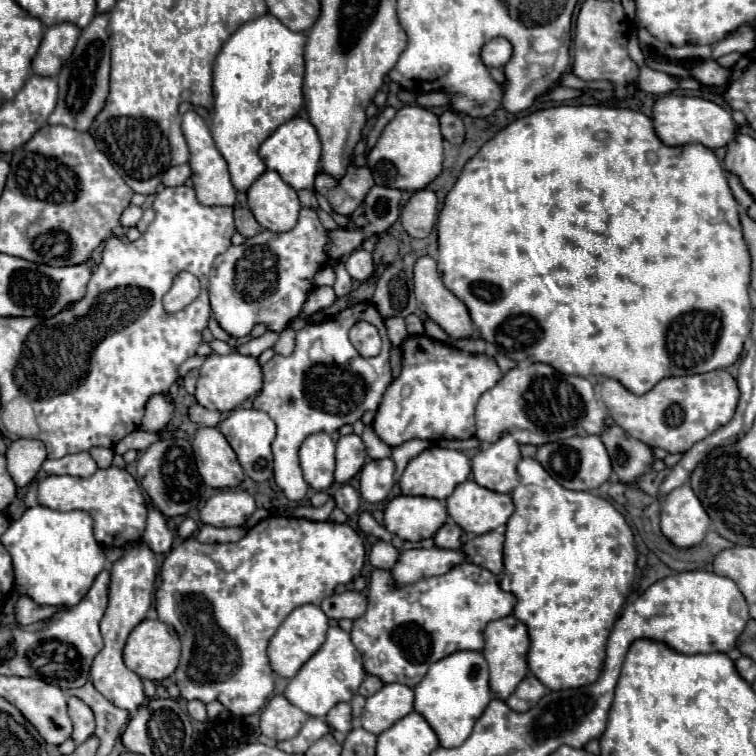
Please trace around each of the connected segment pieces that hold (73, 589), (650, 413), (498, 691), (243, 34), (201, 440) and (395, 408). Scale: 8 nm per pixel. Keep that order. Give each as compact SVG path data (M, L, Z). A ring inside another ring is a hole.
M45 506L27 508L1 536L13 558L13 590L37 604L75 606L87 594L95 576L105 568L103 548L93 538L93 520L81 510L57 512Z
M713 370L707 374L663 378L643 396L635 396L617 380L605 378L599 388L599 396L613 422L633 438L649 444L651 448L687 452L695 442L707 438L733 418L739 402L739 388L727 370Z
M505 616L501 620L489 622L489 626L485 628L483 656L489 664L489 674L491 674L489 688L497 698L507 700L513 694L513 690L517 688L517 684L527 676L527 650L529 650L527 628L515 616Z
M263 14L263 16L255 18L255 20L249 20L249 22L241 24L241 26L229 36L229 40L223 44L221 52L219 52L217 58L215 58L215 66L213 66L213 90L217 90L217 94L215 94L213 128L211 128L211 132L213 132L213 140L215 140L217 150L221 152L221 156L225 158L225 162L227 162L227 166L229 166L231 182L233 182L233 186L235 186L237 190L241 190L241 192L245 192L245 190L265 172L265 162L263 162L263 160L259 158L259 154L257 154L257 148L261 146L261 142L263 142L265 138L269 138L269 134L273 134L273 130L277 130L277 126L281 126L281 124L285 124L289 118L293 118L293 116L303 108L303 104L305 104L305 98L303 98L303 46L305 46L305 38L307 38L305 32L293 32L293 30L289 30L285 24L281 24L275 16Z
M199 428L193 440L193 452L203 482L211 488L237 488L245 474L225 436L217 428Z
M409 336L401 344L403 368L389 386L375 414L373 430L389 446L411 438L421 440L465 440L475 436L475 406L483 392L501 380L501 370L489 356L473 356L451 350L429 336Z

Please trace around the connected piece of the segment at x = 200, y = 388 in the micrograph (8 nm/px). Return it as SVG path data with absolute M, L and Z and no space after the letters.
M227 354L227 356L207 356L201 370L199 370L195 398L207 410L217 410L221 414L229 414L231 410L239 408L245 400L255 398L261 390L261 366L257 358L241 356L241 354Z

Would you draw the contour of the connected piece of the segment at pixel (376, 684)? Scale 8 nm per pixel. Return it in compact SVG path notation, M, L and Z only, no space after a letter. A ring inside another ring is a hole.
M367 676L365 678L365 682L359 686L359 690L357 690L357 694L361 694L361 696L373 696L379 688L383 686L383 682L379 680L379 678L373 678L373 676Z

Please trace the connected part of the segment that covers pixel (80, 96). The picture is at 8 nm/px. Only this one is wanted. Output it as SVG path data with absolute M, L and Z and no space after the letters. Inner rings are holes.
M109 12L97 14L93 22L81 30L77 46L65 62L61 74L57 76L59 82L59 102L53 114L49 116L49 124L63 124L75 130L87 130L93 118L99 114L105 98L109 94L109 34L107 34Z

